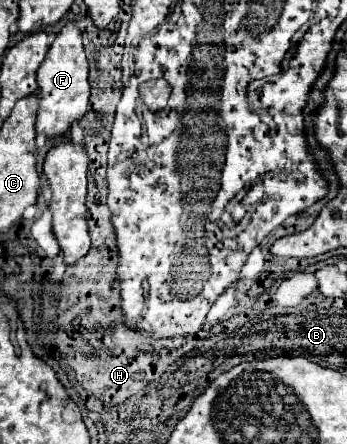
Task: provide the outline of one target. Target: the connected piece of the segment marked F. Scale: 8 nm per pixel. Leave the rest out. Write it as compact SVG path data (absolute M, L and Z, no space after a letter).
M67 21L65 27L57 33L53 45L49 47L45 61L37 69L37 83L39 83L39 91L41 91L37 123L35 123L37 133L43 131L47 137L65 135L67 129L71 127L71 123L85 115L87 105L89 105L87 75L89 75L89 65L87 65L87 57L85 57L81 31L77 29L75 21Z

